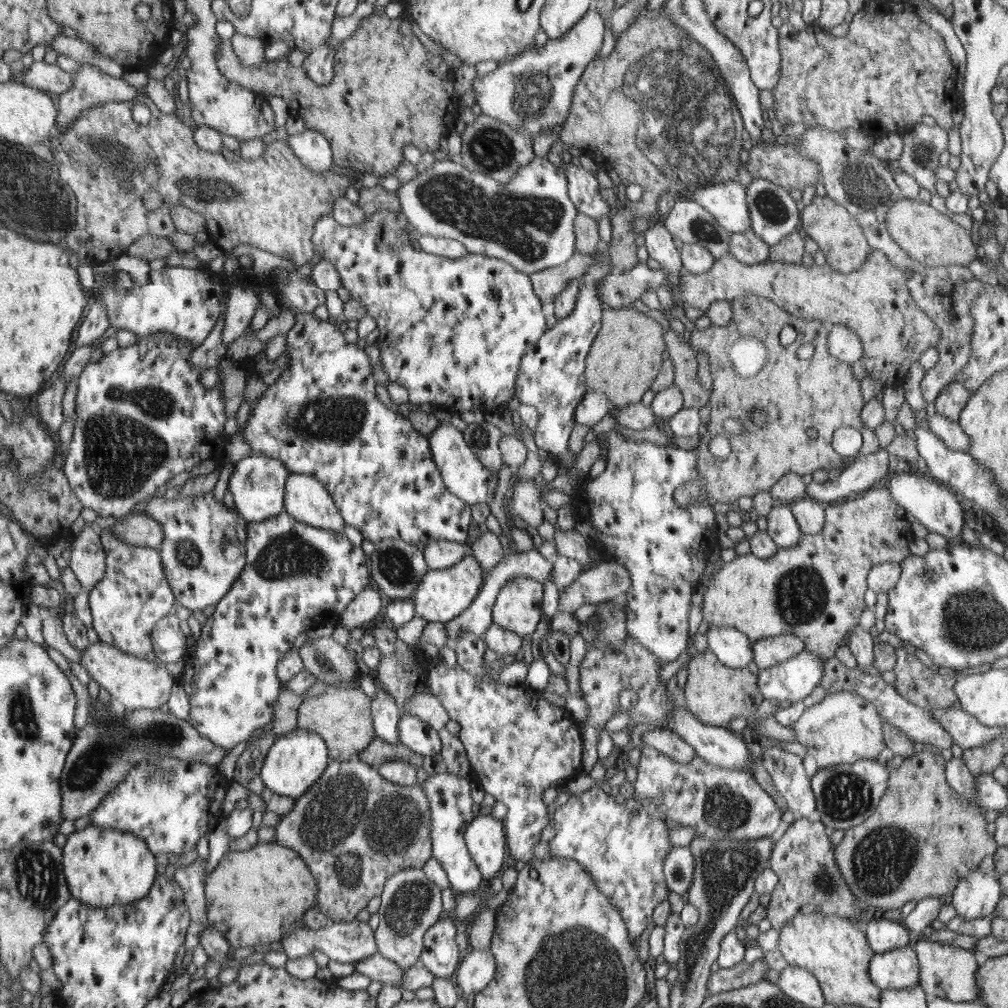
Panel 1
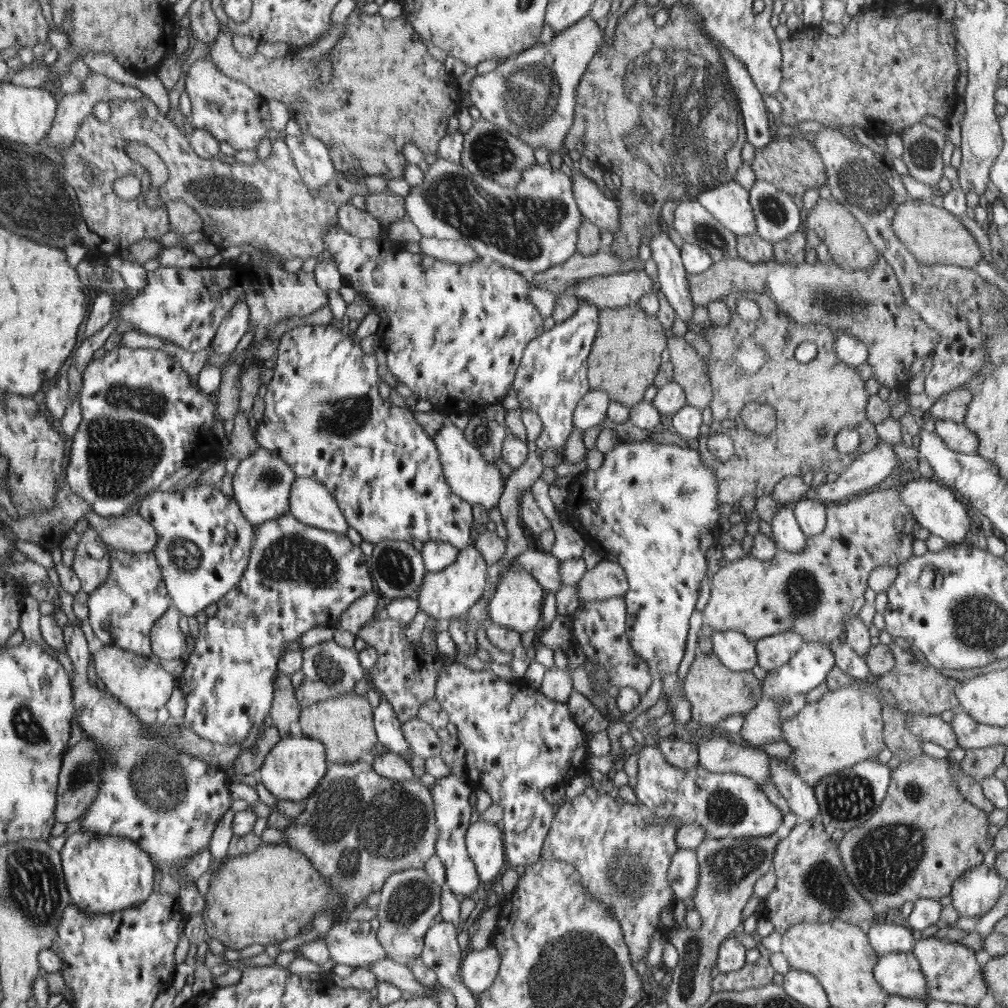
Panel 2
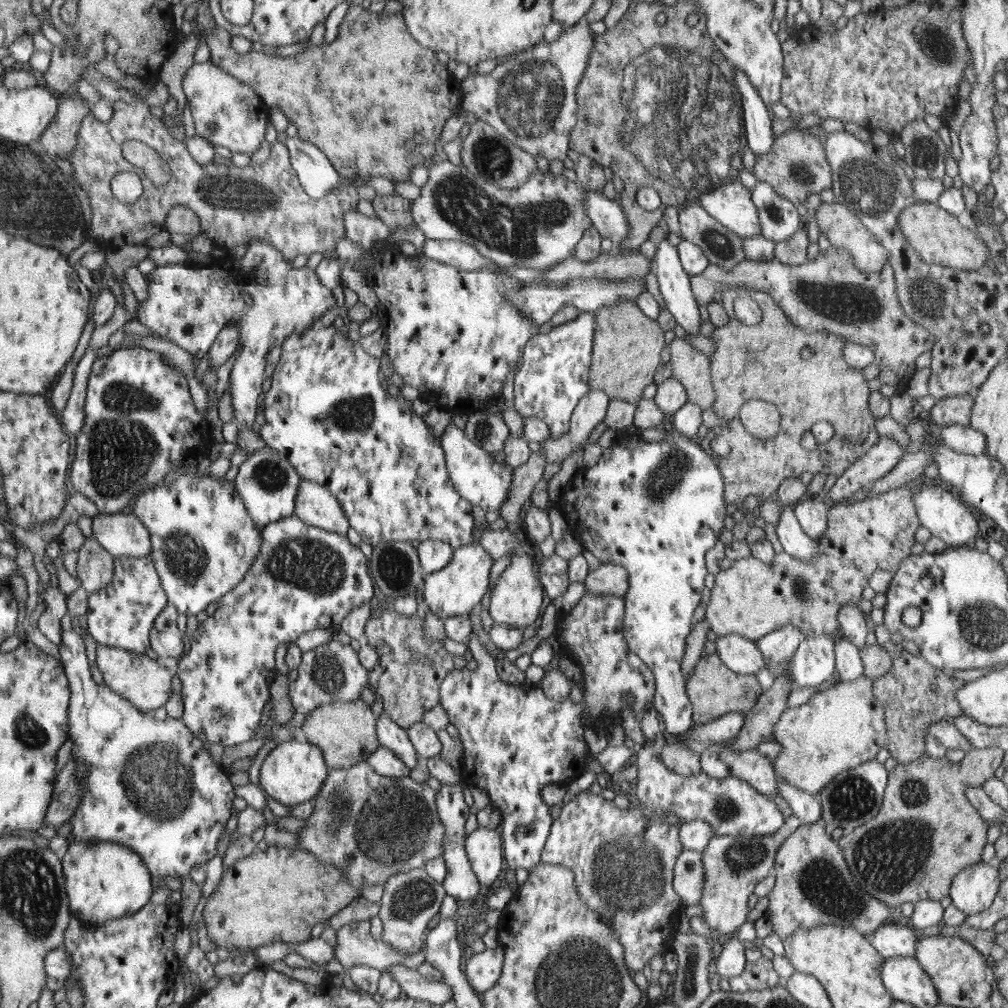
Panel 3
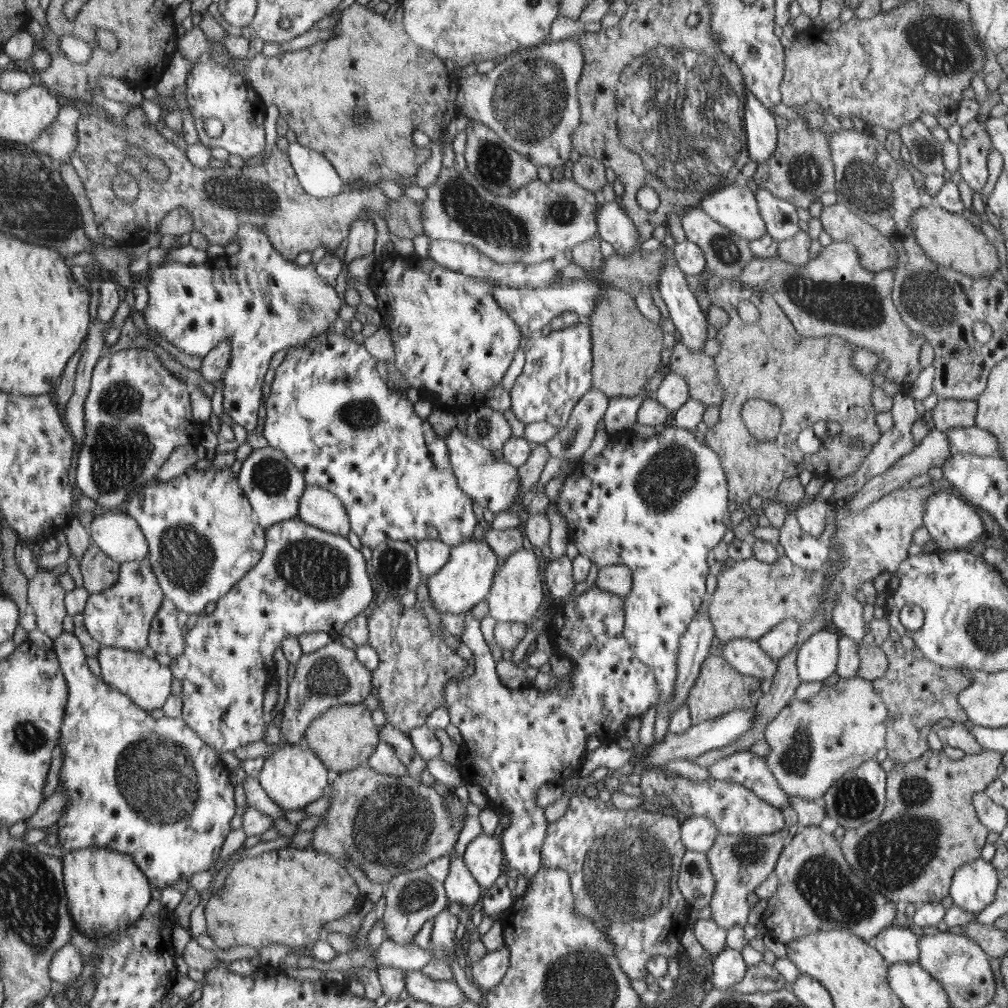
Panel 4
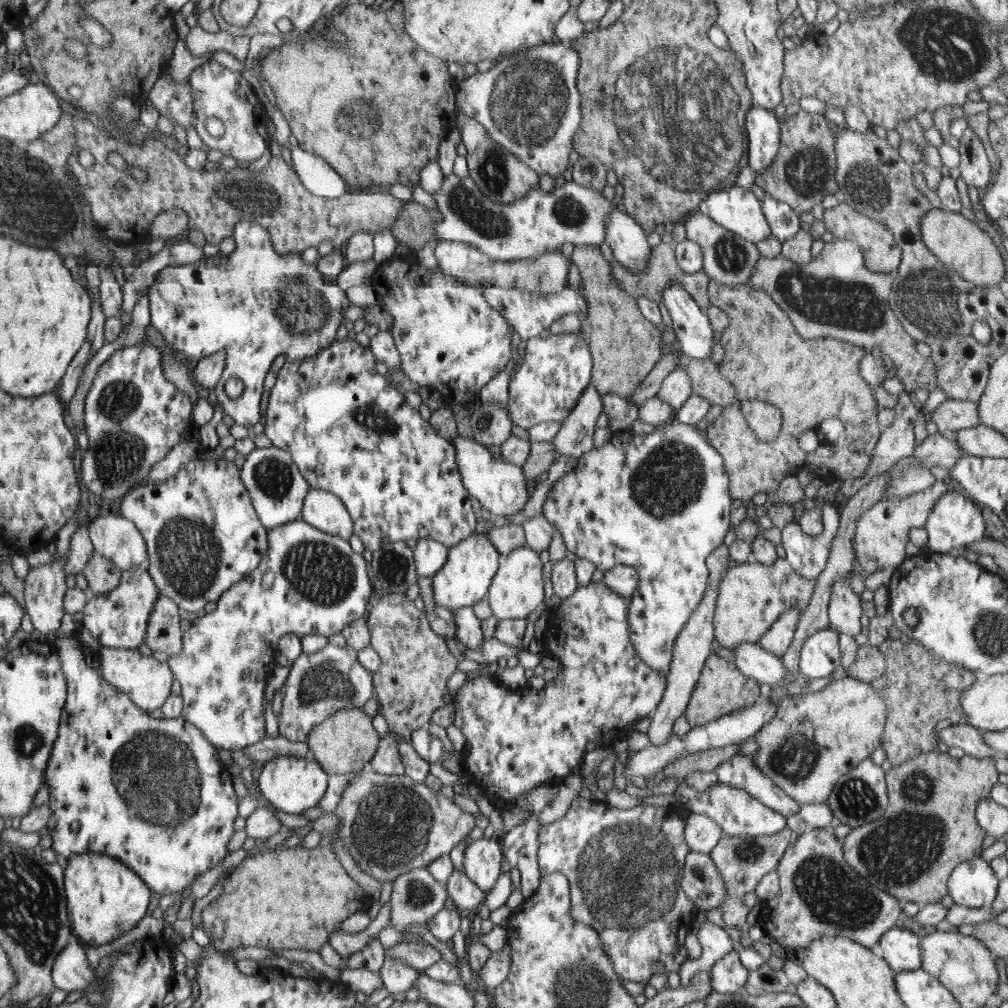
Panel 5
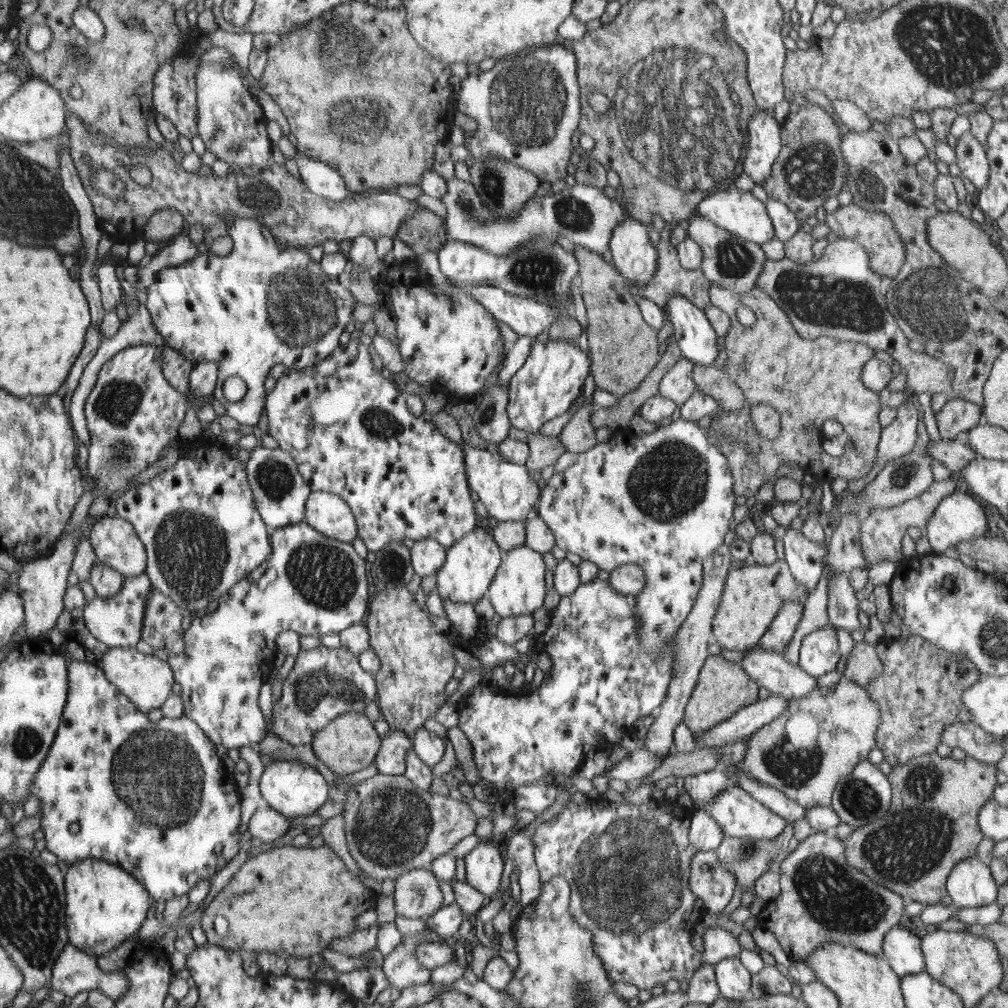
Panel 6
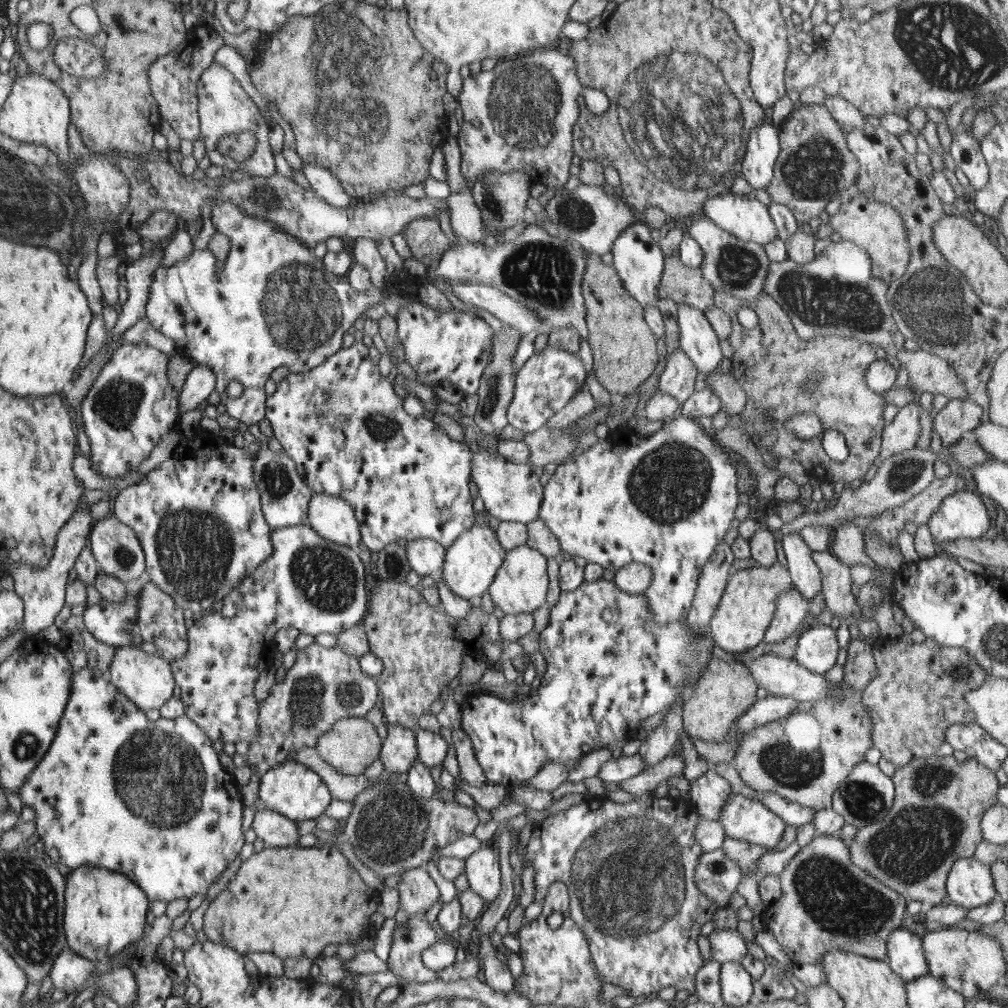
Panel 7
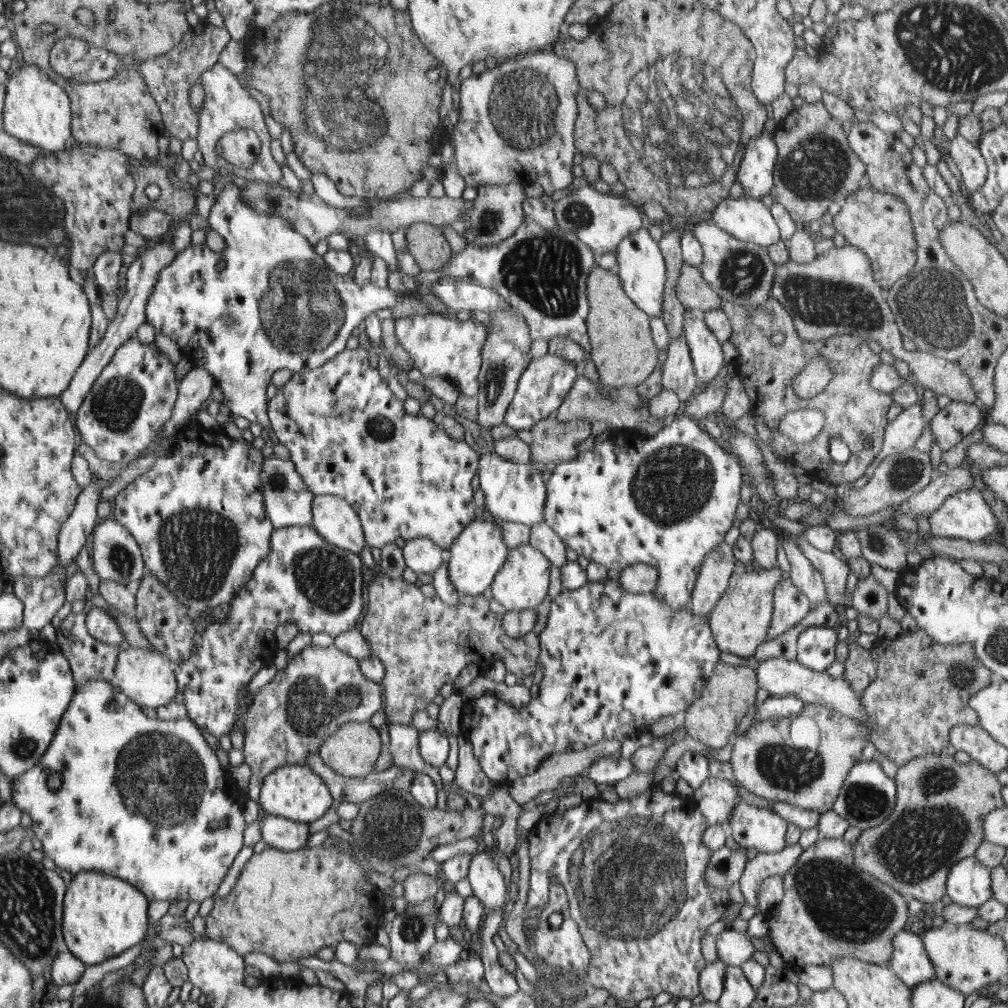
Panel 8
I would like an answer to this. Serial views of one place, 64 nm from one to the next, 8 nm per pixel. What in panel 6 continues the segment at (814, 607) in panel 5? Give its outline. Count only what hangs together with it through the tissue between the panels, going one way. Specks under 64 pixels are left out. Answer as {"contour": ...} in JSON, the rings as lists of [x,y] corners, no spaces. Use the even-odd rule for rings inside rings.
{"contour":[[[843,519],[842,522],[842,524],[838,524],[838,526],[834,529],[830,544],[828,544],[827,548],[827,561],[825,567],[823,568],[823,574],[820,576],[820,580],[818,580],[818,584],[816,584],[814,591],[808,594],[808,598],[806,598],[806,602],[804,604],[802,618],[798,623],[796,632],[793,634],[792,640],[790,640],[787,648],[785,649],[784,658],[790,661],[790,663],[798,664],[801,642],[806,635],[821,629],[822,627],[829,626],[829,616],[827,614],[828,577],[840,571],[849,573],[852,569],[862,569],[867,567],[867,559],[862,553],[862,545],[860,545],[860,535],[858,533],[859,526],[857,525],[857,522],[853,519]]]}

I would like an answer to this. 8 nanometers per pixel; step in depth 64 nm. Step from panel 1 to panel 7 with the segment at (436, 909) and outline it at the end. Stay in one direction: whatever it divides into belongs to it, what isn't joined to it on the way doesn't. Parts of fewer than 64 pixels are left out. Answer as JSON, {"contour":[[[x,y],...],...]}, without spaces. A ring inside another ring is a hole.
{"contour":[[[424,867],[404,872],[397,890],[398,908],[404,909],[408,916],[427,912],[441,898],[439,889]]]}

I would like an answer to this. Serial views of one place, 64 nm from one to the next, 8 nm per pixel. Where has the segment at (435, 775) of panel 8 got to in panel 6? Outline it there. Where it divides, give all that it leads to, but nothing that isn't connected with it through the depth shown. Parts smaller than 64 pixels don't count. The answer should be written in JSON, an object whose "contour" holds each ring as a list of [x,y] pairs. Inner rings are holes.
{"contour":[[[390,729],[382,738],[381,752],[376,765],[382,775],[405,775],[409,751],[413,750],[412,738],[402,729]]]}

